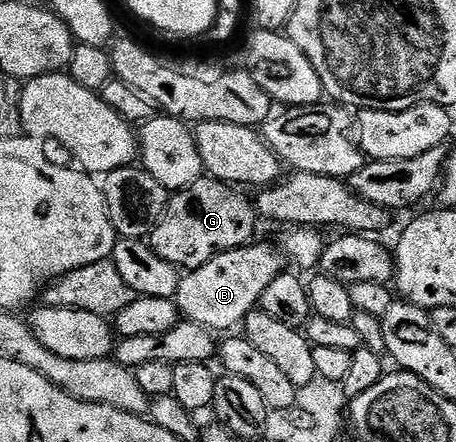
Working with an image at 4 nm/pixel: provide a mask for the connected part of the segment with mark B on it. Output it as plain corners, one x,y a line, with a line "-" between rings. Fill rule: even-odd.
250,242
243,248
220,252
215,258
211,258
203,266
186,271
181,278
181,285
176,294
177,309
181,311
184,319
190,320
212,330
214,333
222,334
228,328
233,328
242,323
250,312
254,311
261,303
263,290
271,286
276,276
286,271
287,260
280,247
272,248
269,244
257,244

